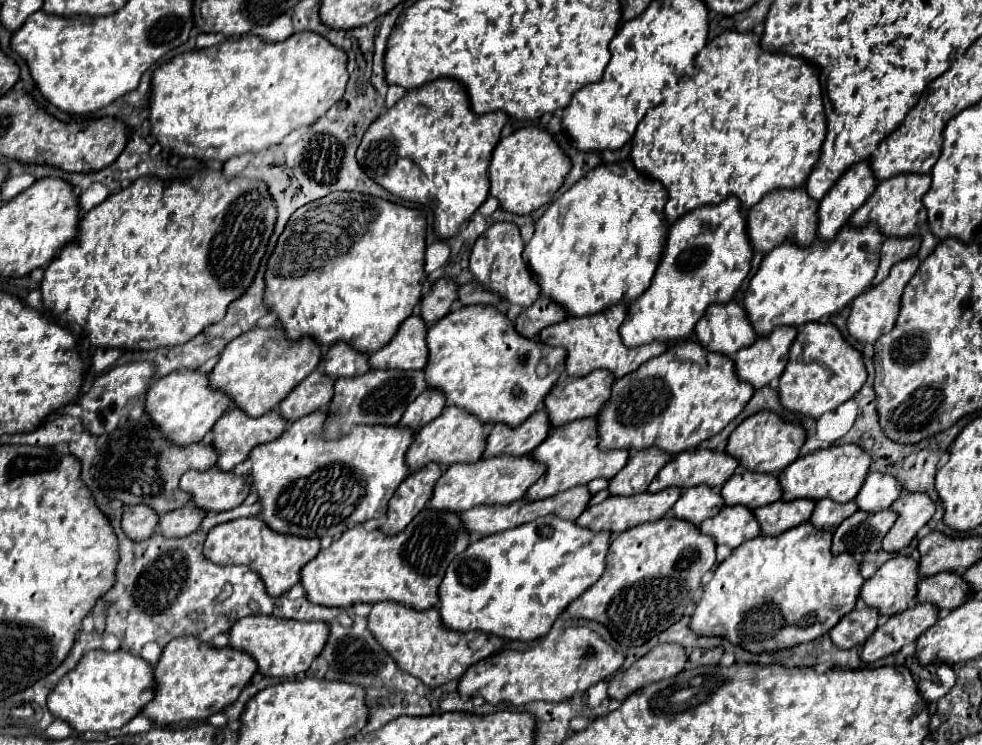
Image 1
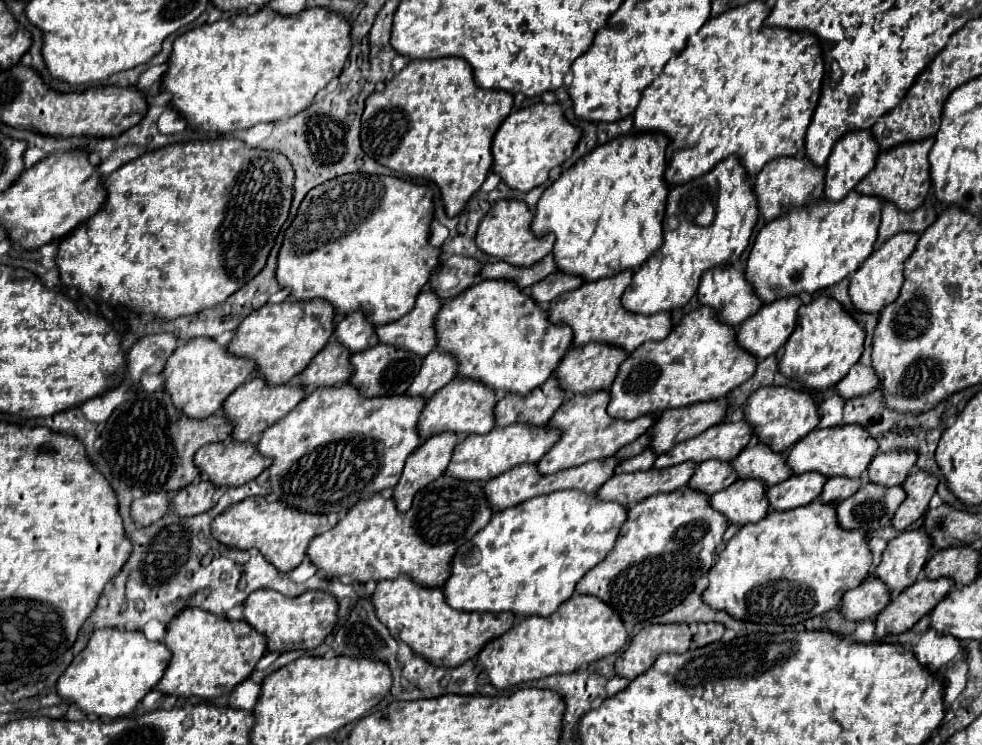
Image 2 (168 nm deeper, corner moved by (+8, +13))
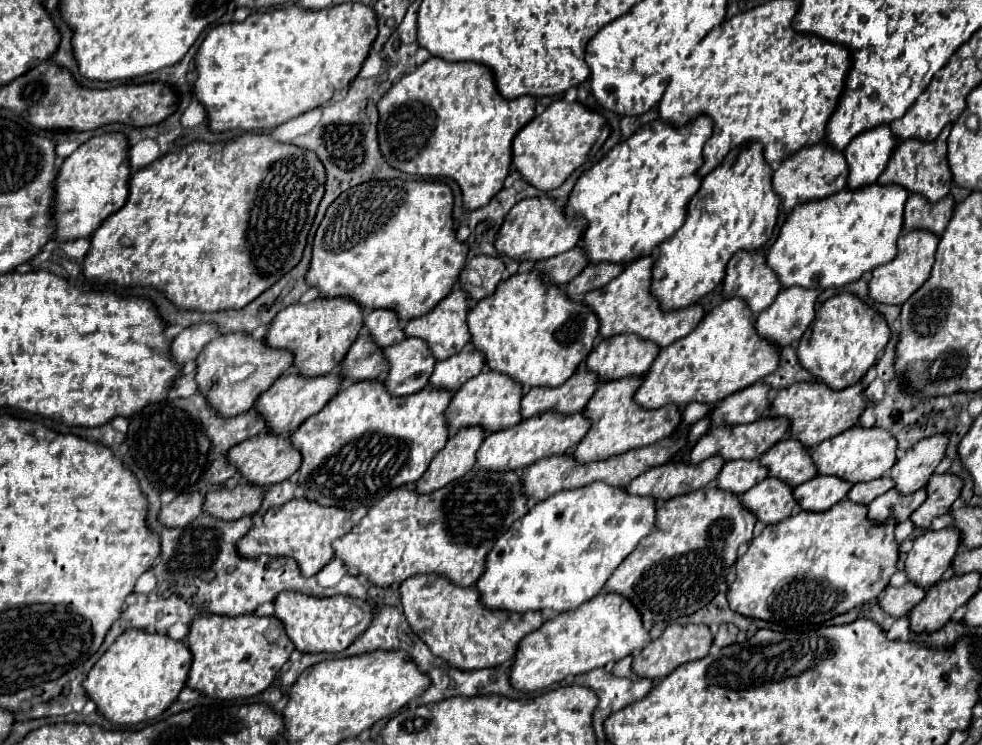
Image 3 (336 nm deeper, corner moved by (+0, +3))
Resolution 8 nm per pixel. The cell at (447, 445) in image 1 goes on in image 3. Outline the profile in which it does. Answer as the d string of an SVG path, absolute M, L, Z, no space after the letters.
M483 370L479 376L465 382L453 394L449 410L445 412L445 420L449 424L449 430L481 426L485 434L489 434L505 428L513 428L515 424L521 422L521 414L519 414L521 396L523 396L521 386L513 386L513 382L509 382L509 378L501 378L501 374L489 374L487 370Z

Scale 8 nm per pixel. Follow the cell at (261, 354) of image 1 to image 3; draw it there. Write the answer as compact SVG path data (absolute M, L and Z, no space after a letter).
M317 298L307 304L293 304L283 308L269 324L265 344L277 350L289 350L293 354L295 372L303 378L317 378L333 372L349 346L361 330L363 310L357 310L347 298Z

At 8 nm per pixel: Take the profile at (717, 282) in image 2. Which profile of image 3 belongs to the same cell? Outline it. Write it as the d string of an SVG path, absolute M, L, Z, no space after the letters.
M741 252L729 260L723 278L723 298L741 298L753 314L759 314L771 306L781 286L769 266L765 266L765 254Z

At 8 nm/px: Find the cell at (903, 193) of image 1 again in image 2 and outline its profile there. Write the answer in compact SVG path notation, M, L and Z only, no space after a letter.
M925 138L913 144L899 144L897 148L889 148L889 152L881 152L877 158L875 168L855 186L861 194L875 194L885 200L895 202L897 208L911 212L923 206L929 190L931 190L931 176L929 176L929 160L927 154L933 146L935 138Z

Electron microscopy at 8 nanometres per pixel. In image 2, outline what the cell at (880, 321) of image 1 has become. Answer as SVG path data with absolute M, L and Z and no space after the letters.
M899 232L897 236L885 240L869 256L869 260L865 260L865 264L861 264L861 268L851 276L851 284L849 284L849 296L851 296L857 310L881 312L887 304L895 302L895 298L899 296L899 290L903 286L903 280L905 280L903 278L903 264L913 254L917 240L919 240L917 232Z

